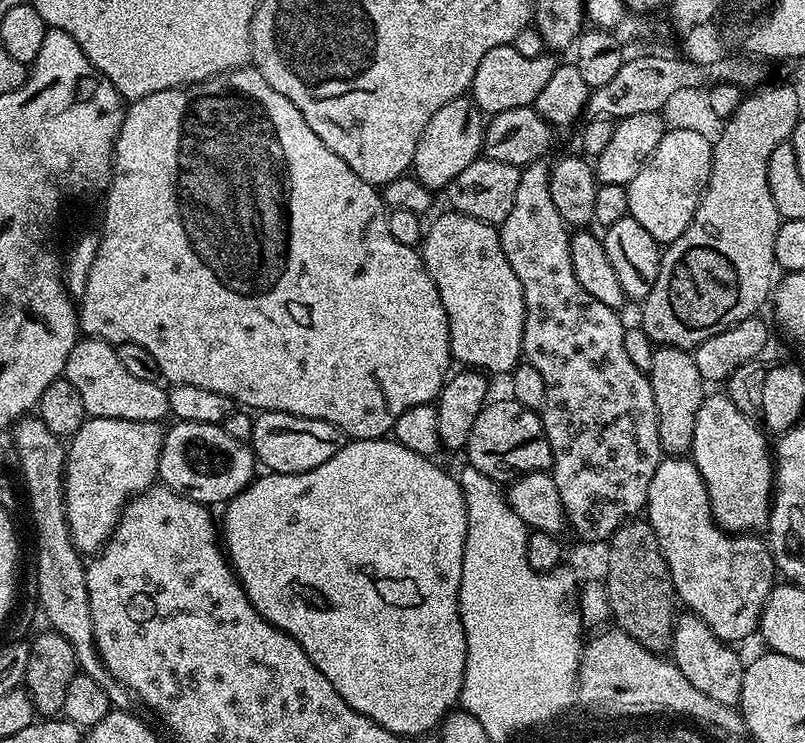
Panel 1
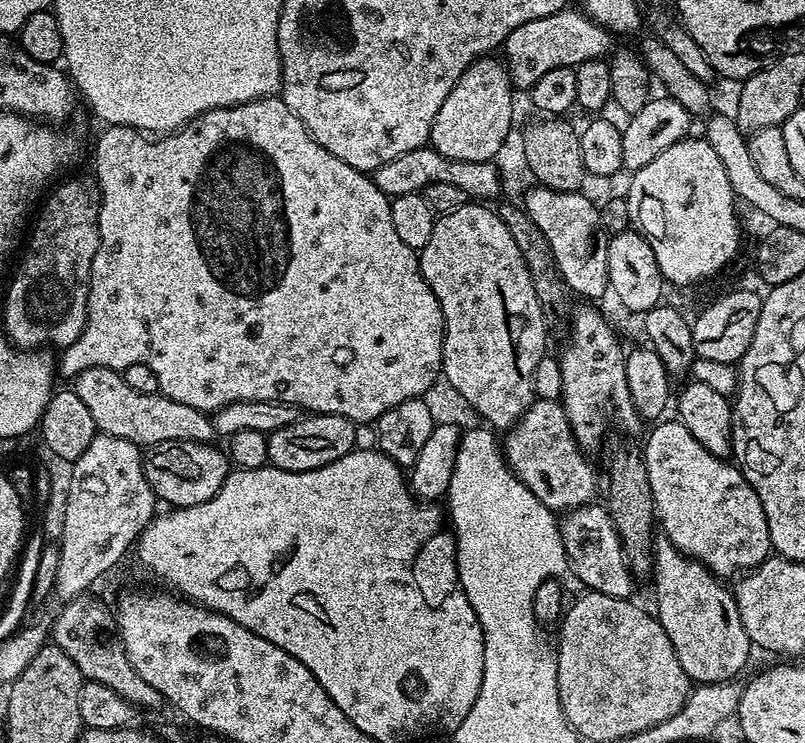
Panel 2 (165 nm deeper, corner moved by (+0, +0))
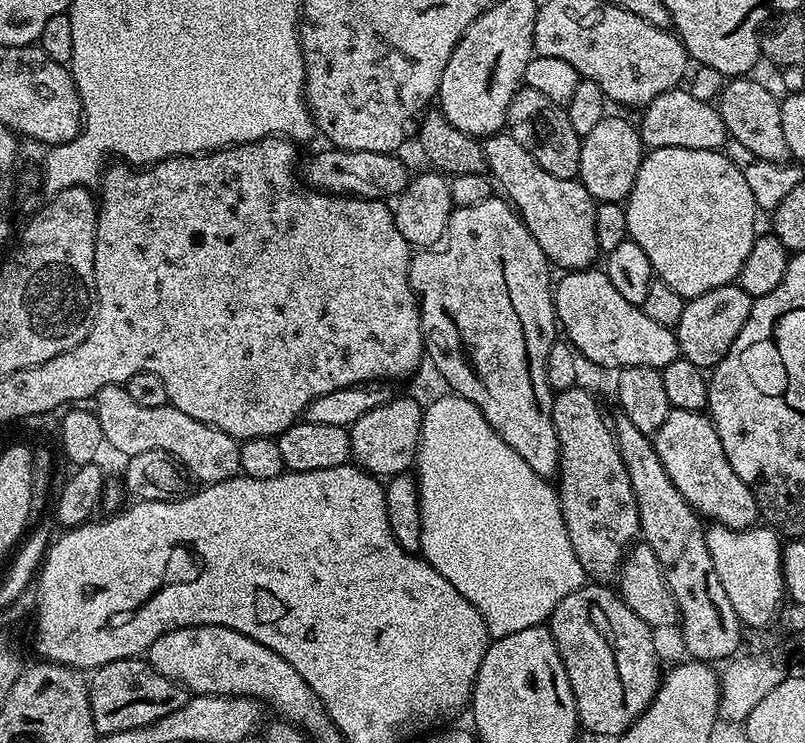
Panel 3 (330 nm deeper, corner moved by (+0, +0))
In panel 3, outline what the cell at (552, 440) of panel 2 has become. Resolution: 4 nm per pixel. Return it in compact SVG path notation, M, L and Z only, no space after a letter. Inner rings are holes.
M583 386L555 393L552 417L560 447L560 509L572 554L578 558L581 573L589 572L593 581L615 581L626 549L640 536L640 519L613 429Z

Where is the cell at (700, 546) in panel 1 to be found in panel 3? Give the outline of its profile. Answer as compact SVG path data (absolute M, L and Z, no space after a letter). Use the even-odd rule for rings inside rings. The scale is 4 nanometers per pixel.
M674 408L666 414L666 422L656 432L654 443L670 482L678 488L678 494L701 517L721 524L727 528L751 528L757 523L758 509L754 494L734 474L734 466L722 450L722 442L716 433L716 427L704 412Z

